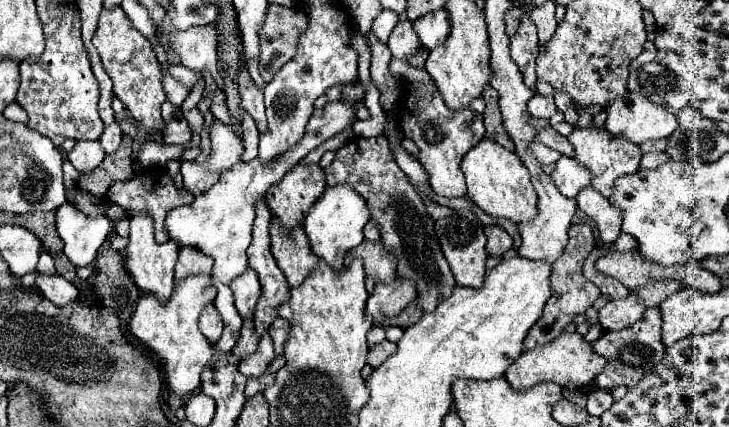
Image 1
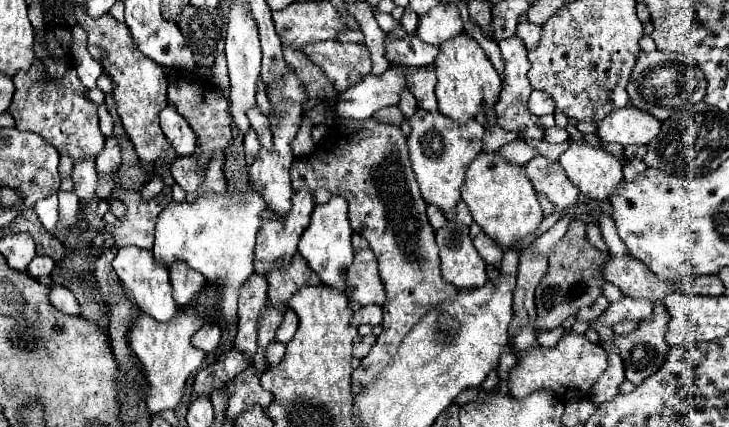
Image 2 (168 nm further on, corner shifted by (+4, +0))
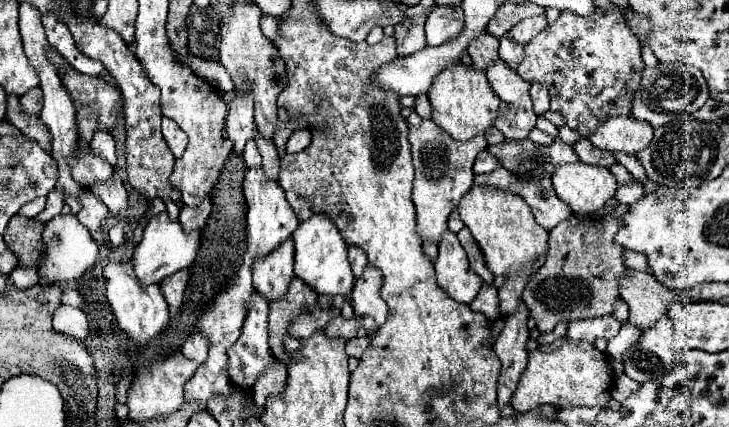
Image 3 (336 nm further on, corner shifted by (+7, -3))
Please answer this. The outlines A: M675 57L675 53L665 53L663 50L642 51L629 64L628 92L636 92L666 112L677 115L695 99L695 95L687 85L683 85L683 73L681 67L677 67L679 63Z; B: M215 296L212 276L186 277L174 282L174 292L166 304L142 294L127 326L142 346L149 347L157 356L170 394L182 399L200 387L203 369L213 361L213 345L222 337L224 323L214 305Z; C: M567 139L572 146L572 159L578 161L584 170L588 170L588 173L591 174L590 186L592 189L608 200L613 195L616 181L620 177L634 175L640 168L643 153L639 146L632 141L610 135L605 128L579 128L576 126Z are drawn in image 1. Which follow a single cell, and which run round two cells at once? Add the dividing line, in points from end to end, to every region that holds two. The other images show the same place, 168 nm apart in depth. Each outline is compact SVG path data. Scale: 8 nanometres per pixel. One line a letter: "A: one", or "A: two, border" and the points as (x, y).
A: one
B: two, border (213, 302), (209, 303), (200, 313), (197, 323), (200, 332), (212, 345)
C: one

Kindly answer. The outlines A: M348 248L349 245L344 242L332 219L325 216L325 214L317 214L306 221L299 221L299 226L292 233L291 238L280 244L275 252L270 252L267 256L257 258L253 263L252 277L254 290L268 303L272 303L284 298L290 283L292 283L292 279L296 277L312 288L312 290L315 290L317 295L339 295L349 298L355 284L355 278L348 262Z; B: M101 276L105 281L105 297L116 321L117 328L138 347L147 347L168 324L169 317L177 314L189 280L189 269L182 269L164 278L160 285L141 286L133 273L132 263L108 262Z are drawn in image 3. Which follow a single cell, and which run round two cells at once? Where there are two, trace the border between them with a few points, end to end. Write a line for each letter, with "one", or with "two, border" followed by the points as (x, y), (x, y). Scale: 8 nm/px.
A: two, border (291, 238), (293, 246), (292, 268), (295, 276)
B: two, border (159, 285), (160, 292), (167, 304), (169, 316)

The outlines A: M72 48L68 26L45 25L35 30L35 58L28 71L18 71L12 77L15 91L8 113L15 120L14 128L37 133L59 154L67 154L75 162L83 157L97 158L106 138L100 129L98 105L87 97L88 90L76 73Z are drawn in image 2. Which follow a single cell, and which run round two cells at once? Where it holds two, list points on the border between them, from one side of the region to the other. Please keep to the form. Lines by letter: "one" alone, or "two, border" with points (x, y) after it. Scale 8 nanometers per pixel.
A: one

